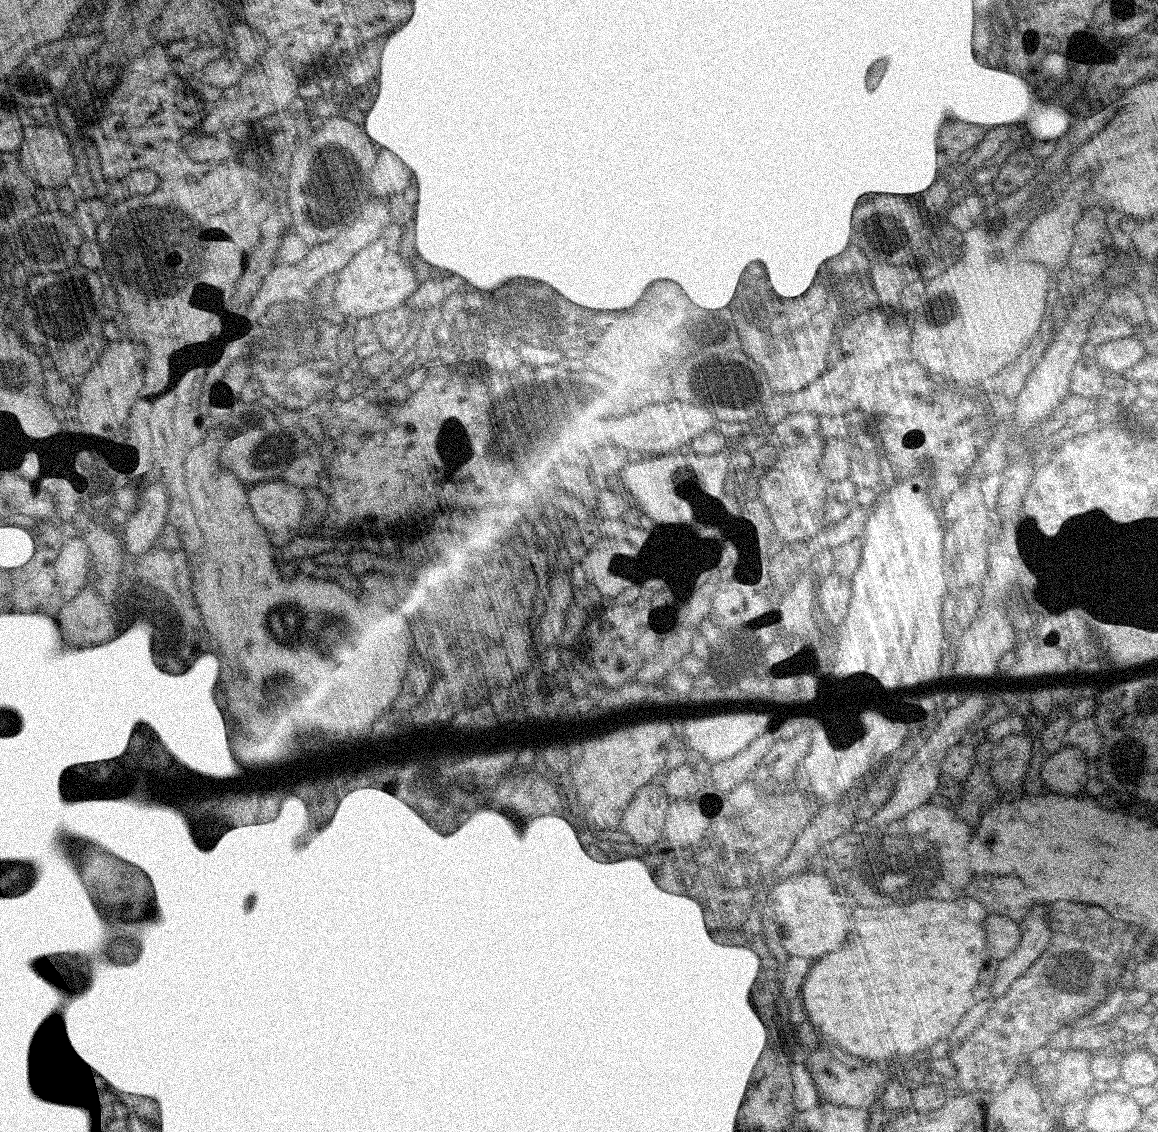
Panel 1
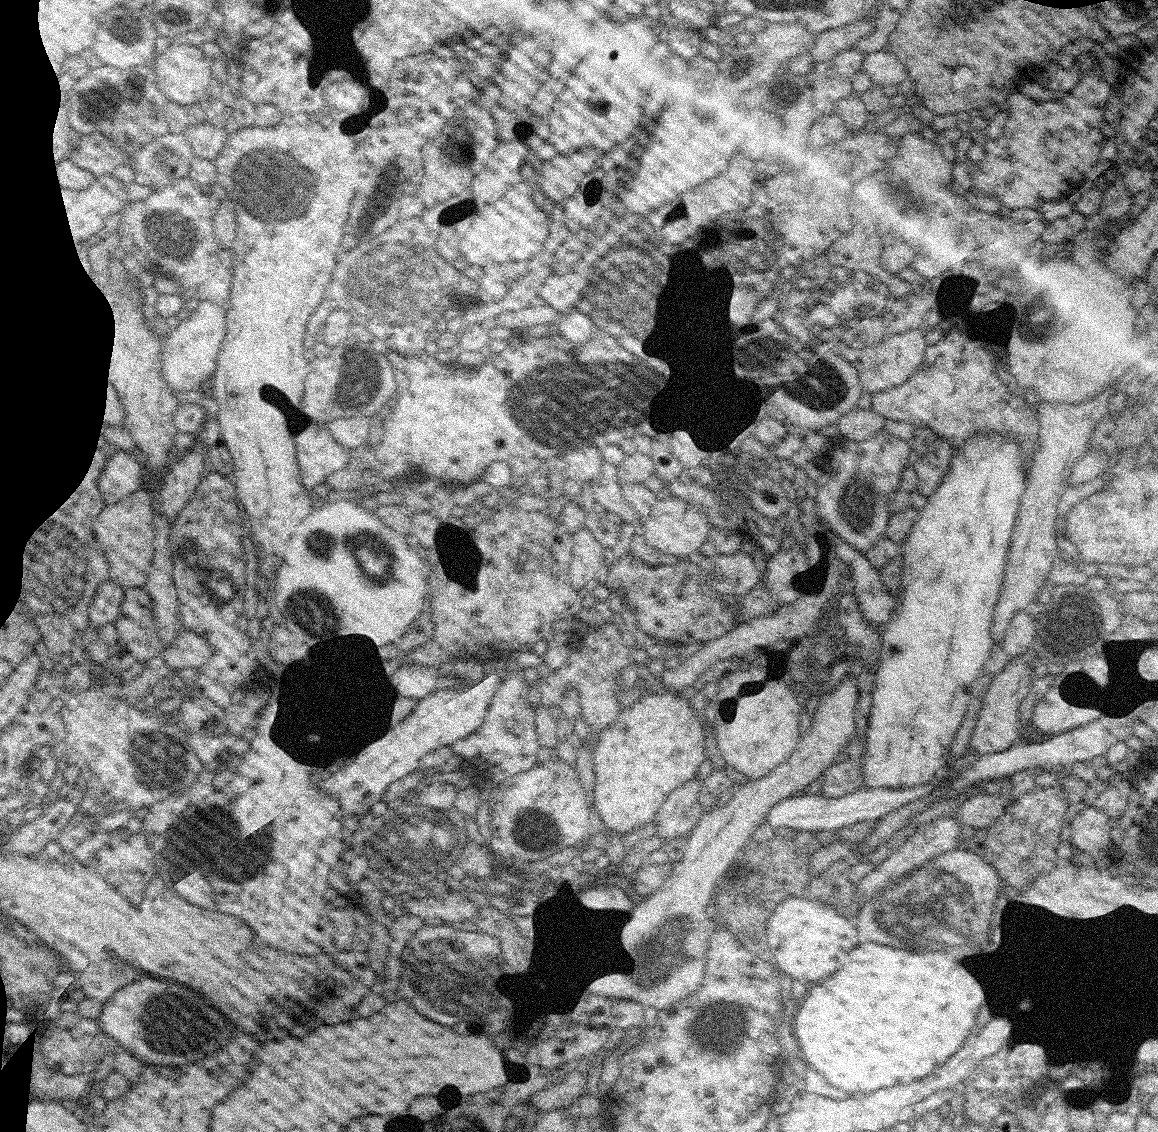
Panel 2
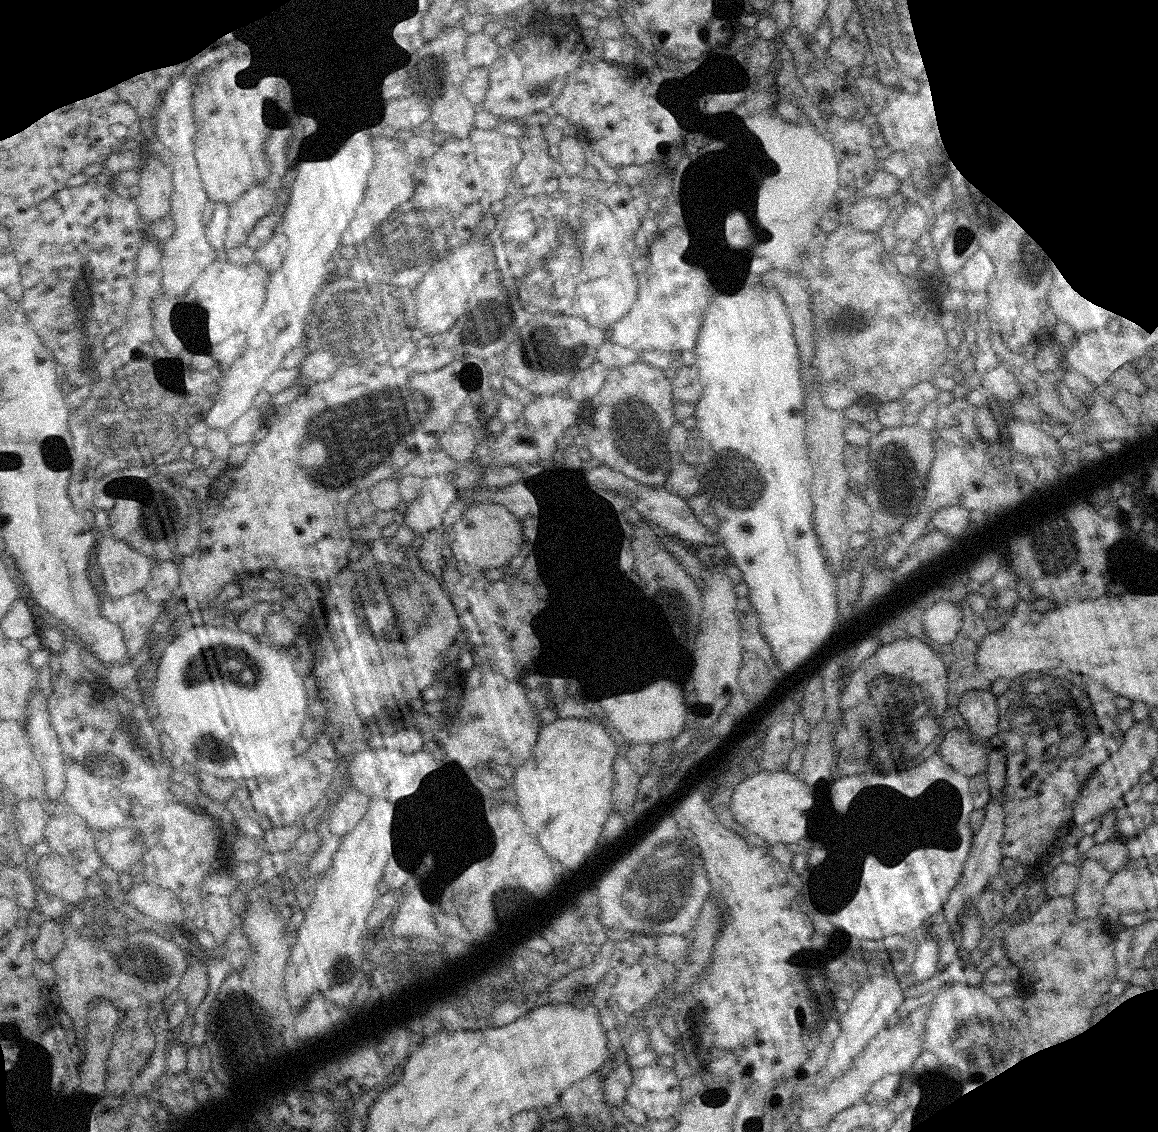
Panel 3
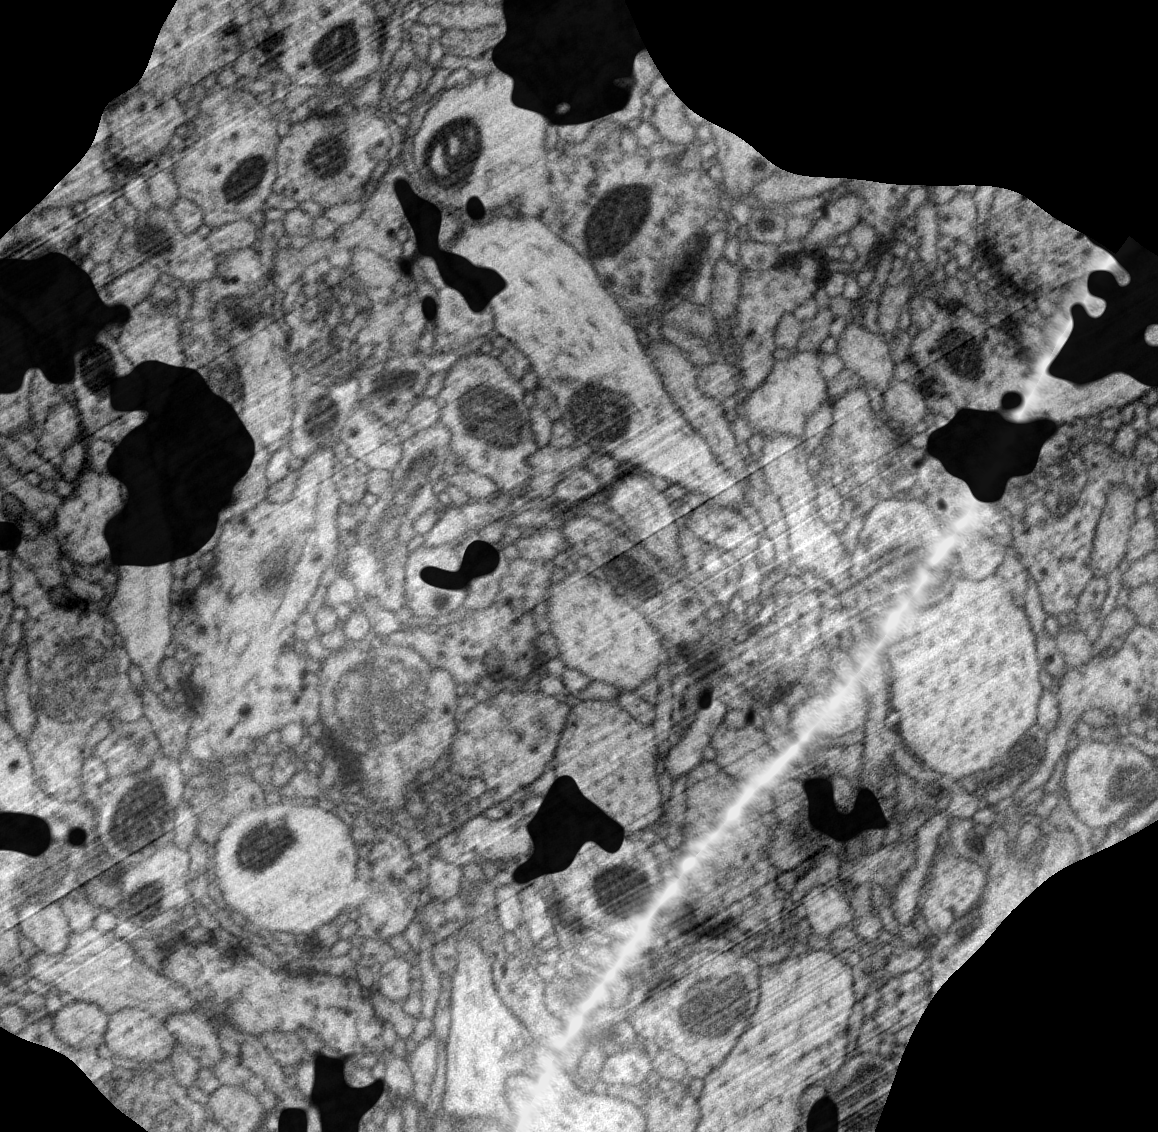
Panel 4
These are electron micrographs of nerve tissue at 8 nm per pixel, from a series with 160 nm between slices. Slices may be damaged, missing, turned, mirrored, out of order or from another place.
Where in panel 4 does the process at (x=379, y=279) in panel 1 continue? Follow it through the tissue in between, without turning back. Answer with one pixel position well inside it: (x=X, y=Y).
(x=88, y=520)

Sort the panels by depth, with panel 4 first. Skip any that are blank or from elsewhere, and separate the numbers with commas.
4, 3, 2, 1

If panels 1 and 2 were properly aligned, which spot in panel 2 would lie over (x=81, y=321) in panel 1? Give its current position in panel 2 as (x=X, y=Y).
(x=195, y=244)

